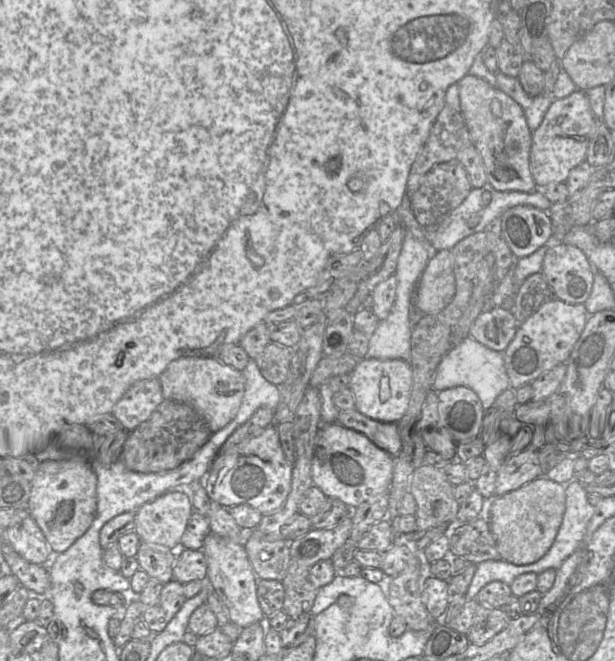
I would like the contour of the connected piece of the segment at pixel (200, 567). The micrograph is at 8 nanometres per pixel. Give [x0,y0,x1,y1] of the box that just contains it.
[173,548,207,584]

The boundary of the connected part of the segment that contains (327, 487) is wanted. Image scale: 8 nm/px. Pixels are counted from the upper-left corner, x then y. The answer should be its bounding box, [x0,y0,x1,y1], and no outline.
[311,423,395,509]

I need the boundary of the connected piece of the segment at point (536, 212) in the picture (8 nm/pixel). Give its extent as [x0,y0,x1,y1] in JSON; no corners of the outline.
[500,206,552,258]

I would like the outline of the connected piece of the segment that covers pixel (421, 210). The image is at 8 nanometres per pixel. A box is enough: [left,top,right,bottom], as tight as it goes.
[410,160,472,228]

